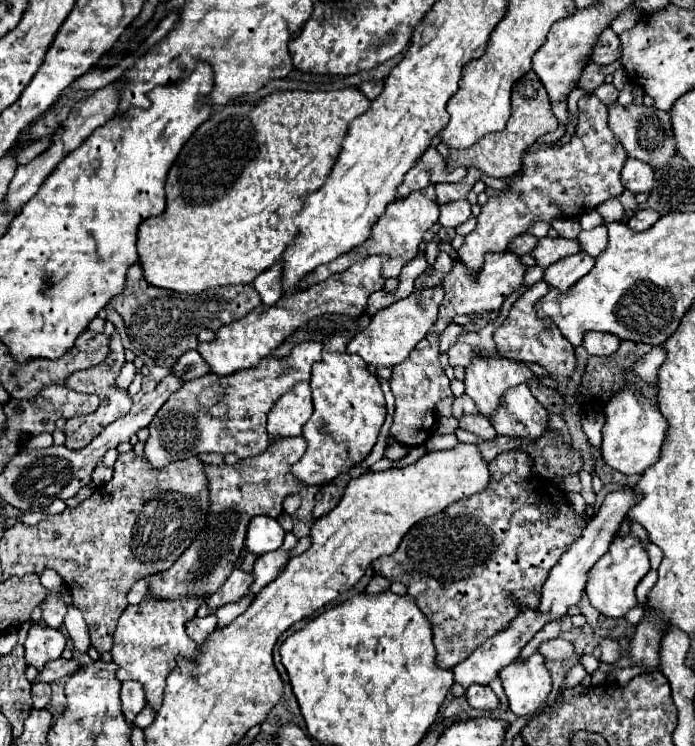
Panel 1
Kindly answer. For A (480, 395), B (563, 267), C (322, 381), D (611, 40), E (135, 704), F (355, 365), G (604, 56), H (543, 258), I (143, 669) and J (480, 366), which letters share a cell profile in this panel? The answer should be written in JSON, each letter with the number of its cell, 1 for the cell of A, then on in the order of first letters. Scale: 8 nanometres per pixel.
{"A":1,"B":2,"C":3,"D":4,"E":5,"F":3,"G":4,"H":6,"I":7,"J":1}

